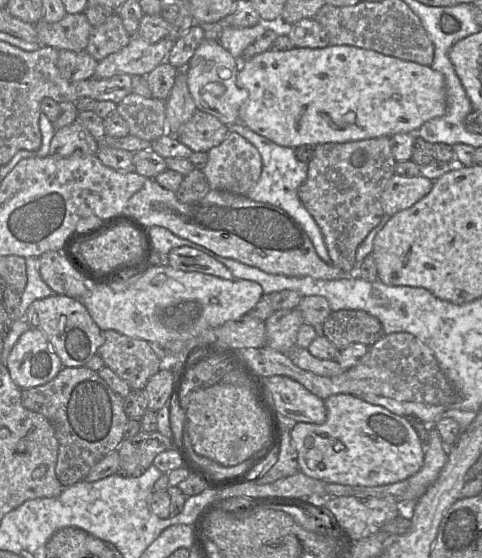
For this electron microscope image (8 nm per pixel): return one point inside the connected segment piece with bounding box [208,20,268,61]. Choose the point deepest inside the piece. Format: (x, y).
(235, 40)

